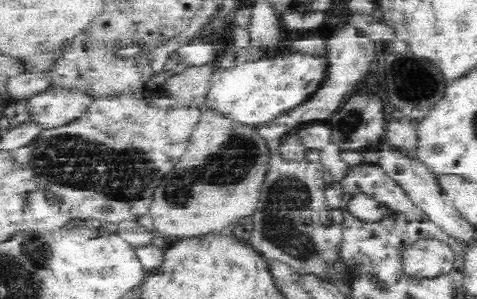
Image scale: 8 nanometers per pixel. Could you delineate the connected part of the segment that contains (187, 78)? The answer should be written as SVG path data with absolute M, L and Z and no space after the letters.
M213 63L186 68L181 73L170 76L161 91L176 101L199 106L205 103L214 68Z

